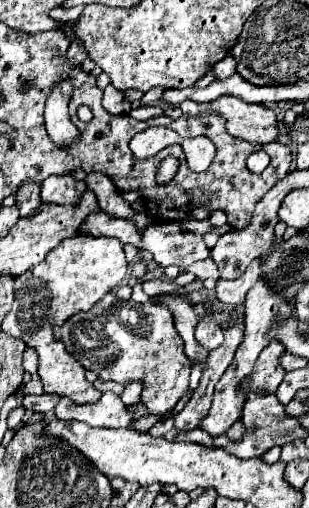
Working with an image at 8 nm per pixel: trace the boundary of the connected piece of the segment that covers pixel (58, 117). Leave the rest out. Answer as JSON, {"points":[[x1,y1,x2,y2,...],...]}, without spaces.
{"points":[[61,81,49,95,47,105,45,105,45,129,53,145,63,147,71,145,81,133,69,119,67,111,67,101,71,97,71,81]]}

